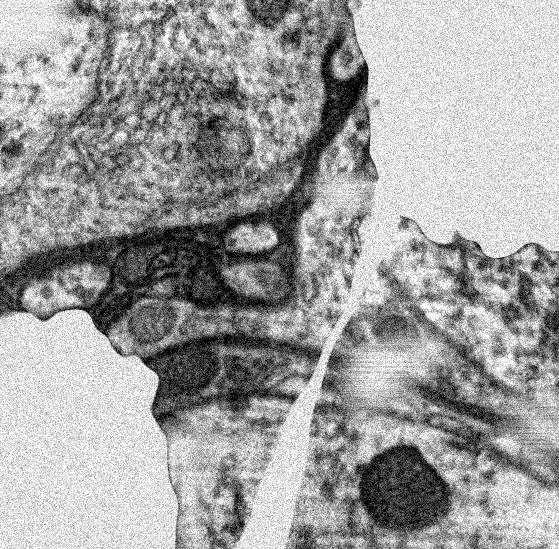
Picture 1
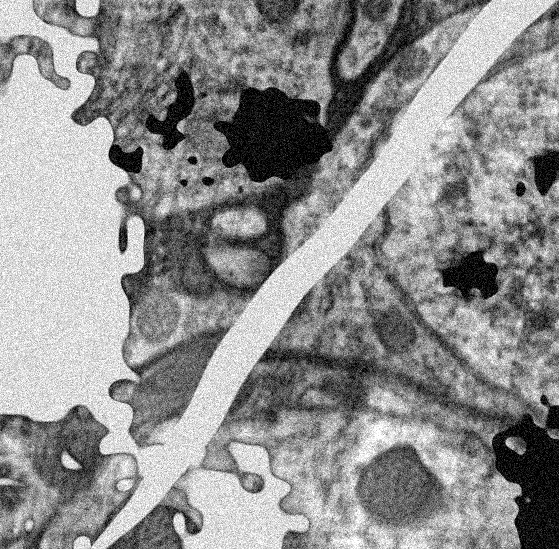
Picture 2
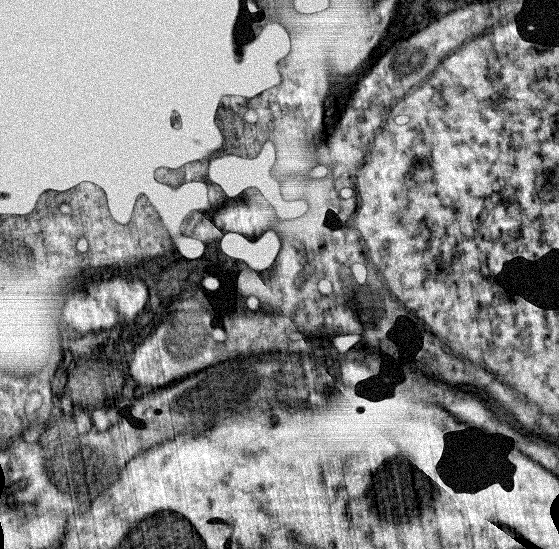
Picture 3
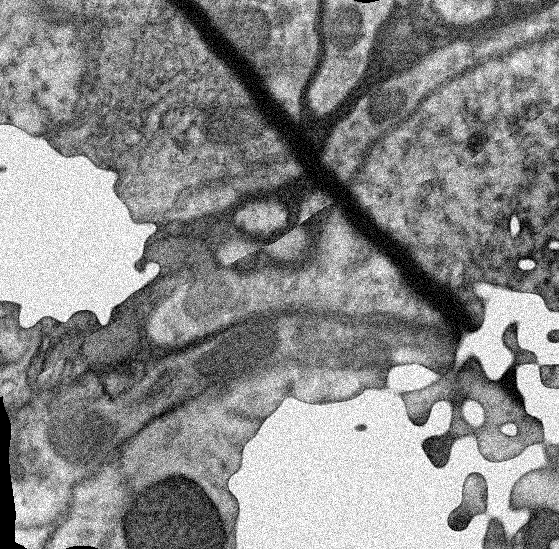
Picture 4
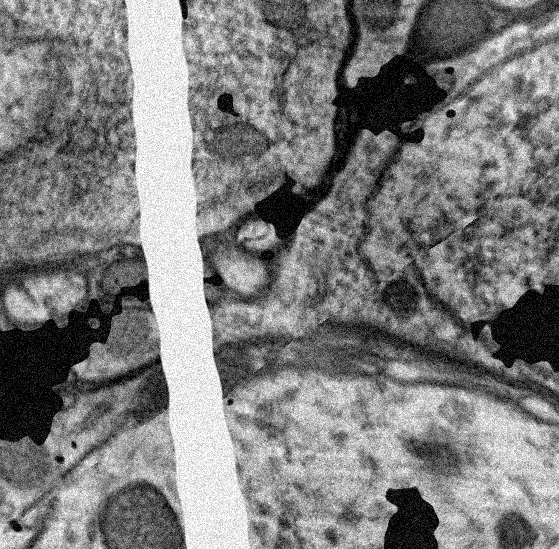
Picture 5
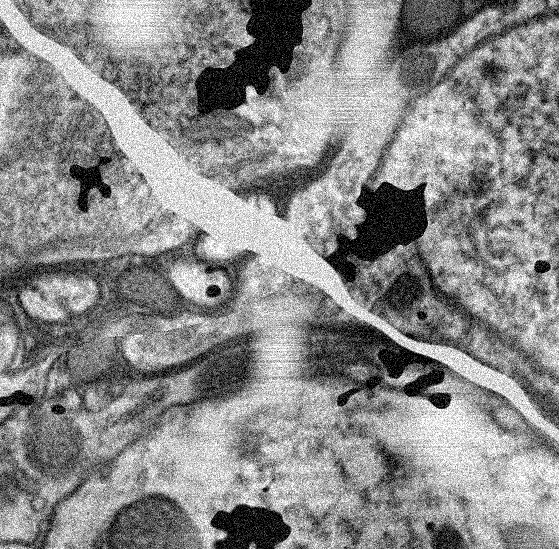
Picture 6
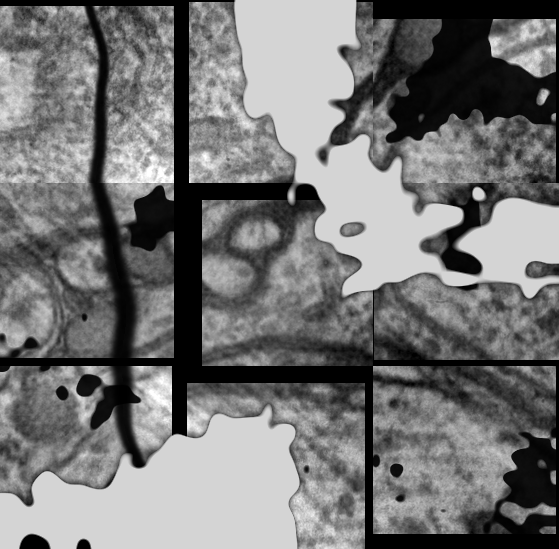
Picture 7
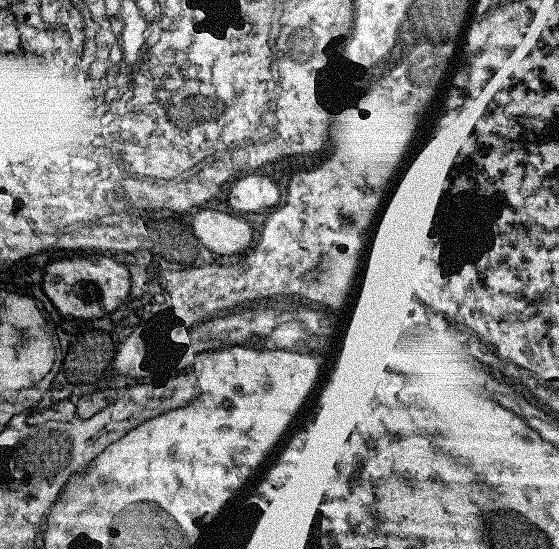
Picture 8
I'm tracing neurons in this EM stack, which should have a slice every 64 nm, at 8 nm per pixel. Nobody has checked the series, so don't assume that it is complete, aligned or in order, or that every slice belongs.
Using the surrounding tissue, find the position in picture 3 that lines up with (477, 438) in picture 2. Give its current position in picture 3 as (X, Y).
(447, 413)

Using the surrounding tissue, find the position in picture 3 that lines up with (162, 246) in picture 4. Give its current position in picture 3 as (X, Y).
(177, 267)

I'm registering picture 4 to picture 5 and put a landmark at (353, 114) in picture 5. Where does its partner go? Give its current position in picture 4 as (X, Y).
(316, 135)

